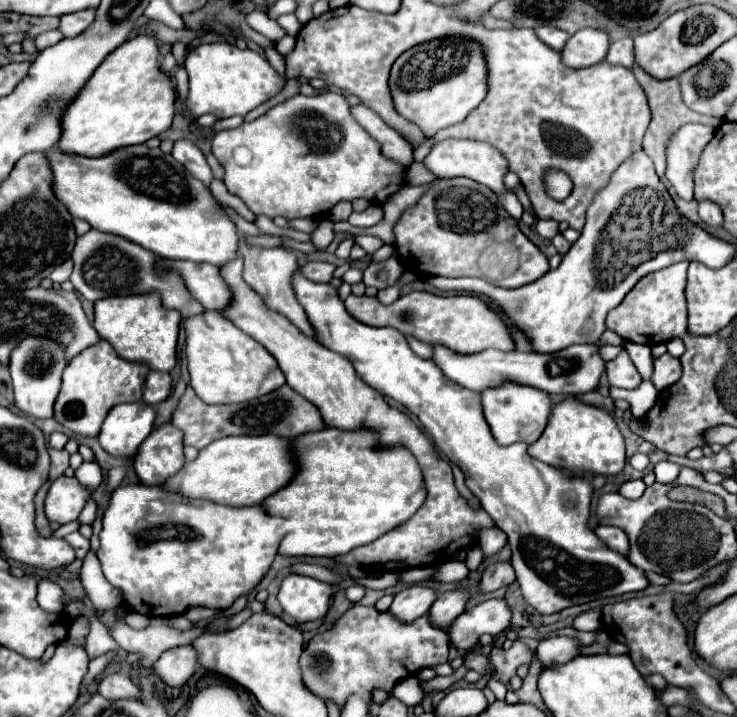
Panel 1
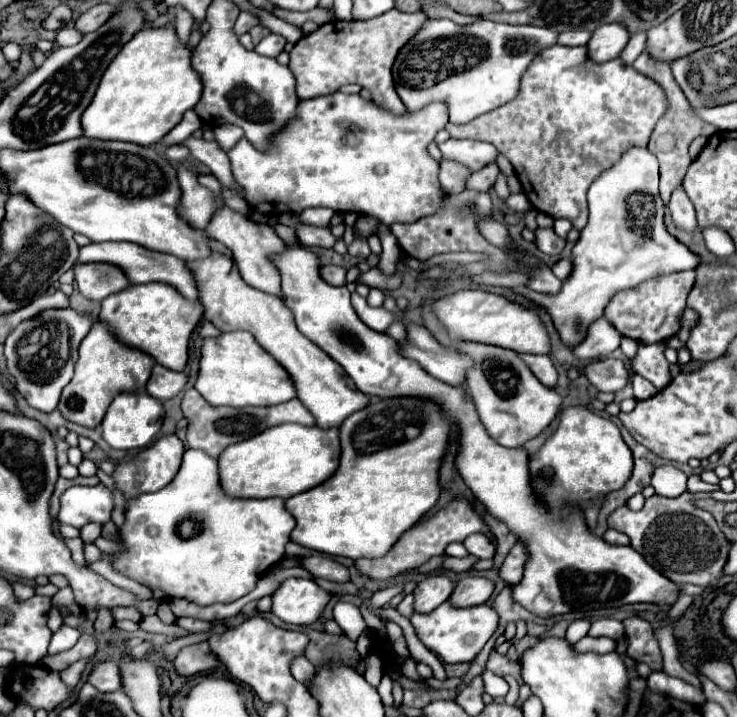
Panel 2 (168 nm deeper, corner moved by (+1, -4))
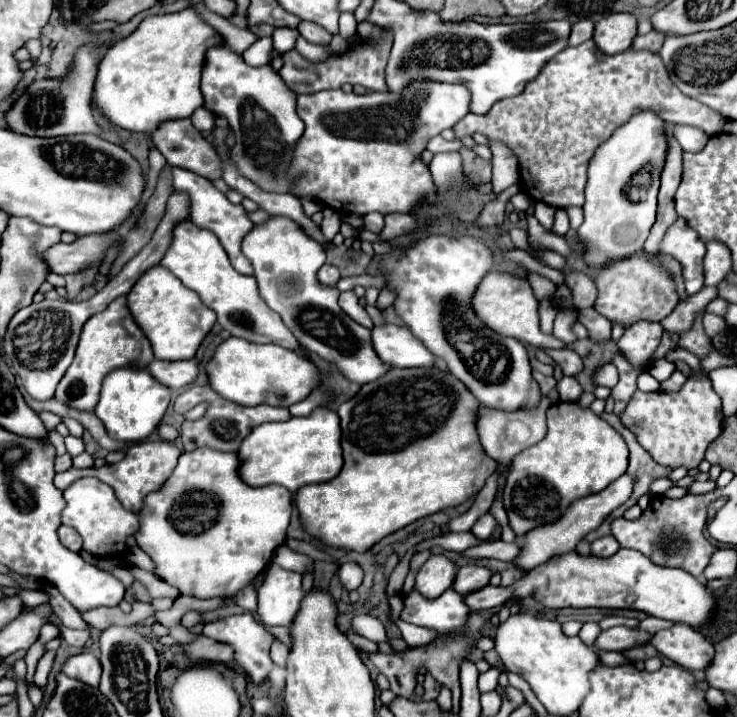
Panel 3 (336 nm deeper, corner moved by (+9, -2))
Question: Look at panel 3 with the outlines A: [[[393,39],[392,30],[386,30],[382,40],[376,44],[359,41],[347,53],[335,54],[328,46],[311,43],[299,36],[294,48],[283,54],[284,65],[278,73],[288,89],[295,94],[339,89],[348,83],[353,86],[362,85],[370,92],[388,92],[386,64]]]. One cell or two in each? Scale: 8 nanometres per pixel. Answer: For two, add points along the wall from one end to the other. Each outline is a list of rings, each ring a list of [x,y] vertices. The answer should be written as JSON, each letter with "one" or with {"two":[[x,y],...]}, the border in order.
{"A":{"two":[[293,48],[311,61],[324,61],[336,55]]}}

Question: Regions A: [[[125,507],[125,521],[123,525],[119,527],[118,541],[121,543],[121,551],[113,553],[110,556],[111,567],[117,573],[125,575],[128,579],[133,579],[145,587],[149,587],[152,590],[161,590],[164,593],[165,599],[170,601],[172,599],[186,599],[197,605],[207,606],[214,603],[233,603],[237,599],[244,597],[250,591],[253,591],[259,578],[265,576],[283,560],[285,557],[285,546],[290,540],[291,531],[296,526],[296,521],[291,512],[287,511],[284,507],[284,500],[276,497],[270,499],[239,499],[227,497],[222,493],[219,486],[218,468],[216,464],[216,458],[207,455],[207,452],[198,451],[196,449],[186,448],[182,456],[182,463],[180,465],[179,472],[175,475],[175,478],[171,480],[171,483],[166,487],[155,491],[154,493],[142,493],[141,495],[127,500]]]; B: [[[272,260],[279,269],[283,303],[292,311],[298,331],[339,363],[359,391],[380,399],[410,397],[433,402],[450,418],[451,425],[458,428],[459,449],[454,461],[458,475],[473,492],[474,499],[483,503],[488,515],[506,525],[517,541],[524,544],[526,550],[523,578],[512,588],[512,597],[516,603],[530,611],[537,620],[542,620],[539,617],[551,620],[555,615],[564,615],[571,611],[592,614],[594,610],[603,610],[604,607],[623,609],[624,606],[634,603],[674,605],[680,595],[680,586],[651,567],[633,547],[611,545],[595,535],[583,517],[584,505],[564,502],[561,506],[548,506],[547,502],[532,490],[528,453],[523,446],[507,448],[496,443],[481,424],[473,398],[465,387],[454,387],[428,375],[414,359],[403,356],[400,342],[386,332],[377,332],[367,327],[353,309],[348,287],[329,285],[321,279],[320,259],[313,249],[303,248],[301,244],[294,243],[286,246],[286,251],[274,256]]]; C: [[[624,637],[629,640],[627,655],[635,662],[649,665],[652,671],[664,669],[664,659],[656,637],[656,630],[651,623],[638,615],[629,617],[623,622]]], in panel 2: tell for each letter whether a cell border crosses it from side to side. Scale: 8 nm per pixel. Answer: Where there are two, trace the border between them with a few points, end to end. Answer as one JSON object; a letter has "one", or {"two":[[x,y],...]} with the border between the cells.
{"A":"one","B":"one","C":"one"}

